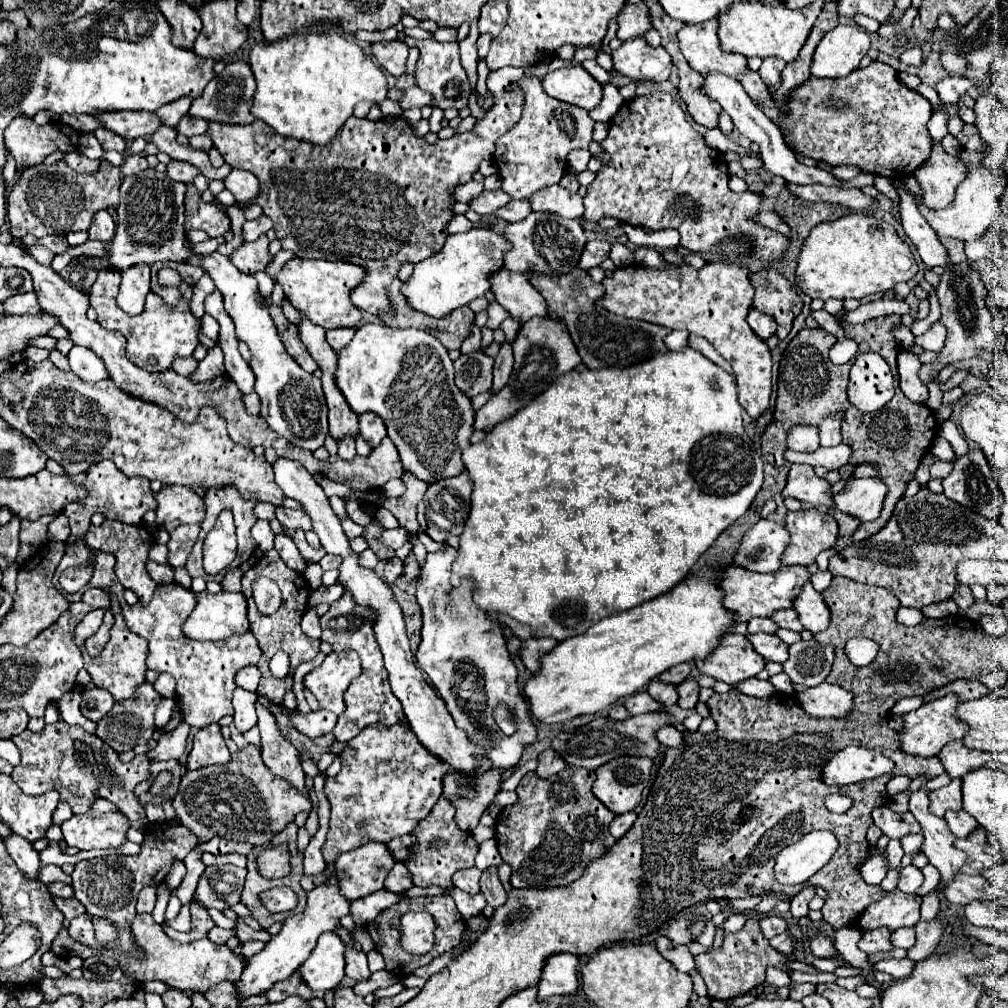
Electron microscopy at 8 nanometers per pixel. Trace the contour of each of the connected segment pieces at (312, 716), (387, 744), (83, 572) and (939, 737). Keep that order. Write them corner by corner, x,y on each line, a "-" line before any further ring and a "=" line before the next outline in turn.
325,709
311,711
311,713
299,713
299,711
291,713
289,711
287,717
293,723
293,727
297,727
303,735
307,735
311,739
333,731
333,727
337,723
337,715
331,711
325,711
=
405,721
395,723
395,727
383,727
383,723
365,727
339,757
343,761
339,775
325,781
325,793
331,803
331,829
321,851
327,863
367,841
387,843
411,833
419,819
425,819
439,801
443,775
451,771
445,763
433,759
=
91,566
71,567
65,570
59,579
61,587
69,593
77,593
81,587
84,587
92,577
=
947,693
941,699
929,701
925,705
921,705
919,709
911,711
905,715
905,725
901,731
901,749
905,753
911,755
919,755
919,757
933,757
941,751
941,747
953,739
963,739
963,735
967,733
967,723
959,723
959,719
955,719
955,707
959,705
959,695
955,693

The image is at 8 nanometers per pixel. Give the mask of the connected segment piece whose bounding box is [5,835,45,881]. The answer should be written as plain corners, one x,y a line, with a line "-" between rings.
11,835
9,839
5,839
5,847
17,863
17,867
23,871
23,875
27,875
33,881
39,881
39,873
45,865
41,863
39,853
33,849
33,845
19,835

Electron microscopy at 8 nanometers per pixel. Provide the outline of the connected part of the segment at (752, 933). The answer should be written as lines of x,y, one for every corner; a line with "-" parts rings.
757,917
747,919
747,923
741,931
725,933
723,945
719,949
713,949
709,953
695,957
697,971
705,979
705,985
709,989
711,999
733,999
737,995
745,995
745,993
757,989
759,985
763,985
765,969
769,965
777,967
785,973
793,973
789,969
789,963
793,963
791,957
787,957
779,951
773,951
773,947
769,947
769,941
759,931
759,919

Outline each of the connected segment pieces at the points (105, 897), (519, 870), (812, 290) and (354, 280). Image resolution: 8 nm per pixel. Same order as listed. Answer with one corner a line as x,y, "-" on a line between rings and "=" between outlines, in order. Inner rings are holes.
167,823
151,825
147,829
147,839
139,855
135,857
107,855
89,861
79,861
71,875
73,877
71,887
75,889
75,897
85,905
89,915
107,917
127,927
127,923
131,923
131,919
135,919
137,915
135,903
139,891
147,885
157,887
159,883
163,883
173,861
183,859
195,845
197,845
197,837
191,835
191,831
183,825
167,825
=
567,767
549,779
541,779
535,771
523,775
517,787
519,799
499,813
495,833
503,861
513,867
513,887
569,887
593,859
611,849
615,839
611,839
609,825
615,815
593,795
593,779
595,773
581,767
=
849,213
845,217
839,217
835,221
819,223
811,229
809,237
803,243
799,265
797,265
797,287
809,295
811,299
863,299
865,295
879,293
885,289
893,289
899,281
909,281
919,271
919,265
911,253
911,247
907,241
903,241
895,227
887,221
875,219
871,215
863,213
=
293,257
285,263
283,271
277,277
277,283
283,285
283,291
293,307
305,313
315,325
321,325
327,331
339,327
357,329
363,323
363,315
351,303
351,287
357,287
357,283
363,281
363,275
363,267
355,267
353,263
331,263

